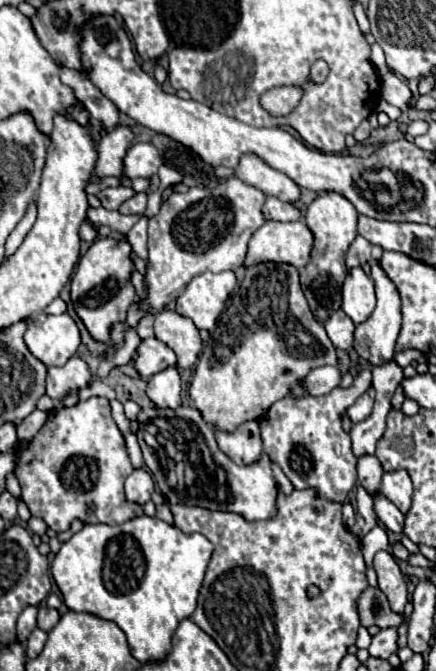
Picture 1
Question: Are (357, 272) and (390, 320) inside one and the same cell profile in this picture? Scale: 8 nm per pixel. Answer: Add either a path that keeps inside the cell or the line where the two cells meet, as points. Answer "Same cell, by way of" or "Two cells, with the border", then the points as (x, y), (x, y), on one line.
Two cells, with the border (357, 326), (366, 321), (376, 308), (377, 297), (374, 280), (369, 276), (368, 271)

